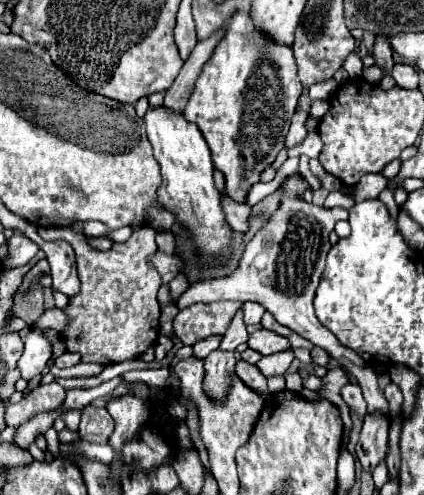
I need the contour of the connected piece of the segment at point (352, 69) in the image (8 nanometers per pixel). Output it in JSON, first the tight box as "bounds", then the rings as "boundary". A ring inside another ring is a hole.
{"bounds":[342,51,362,79],"boundary":[[[352,51],[352,55],[348,55],[348,59],[344,61],[342,69],[344,69],[352,79],[362,77],[362,59],[360,59],[360,55],[358,55],[356,51]]]}

